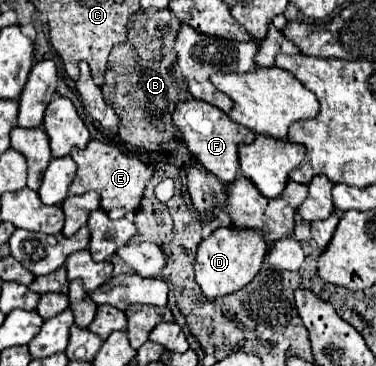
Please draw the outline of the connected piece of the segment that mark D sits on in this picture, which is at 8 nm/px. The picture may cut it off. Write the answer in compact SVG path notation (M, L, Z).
M218 228L206 240L200 242L196 254L196 282L200 284L204 296L208 300L234 294L252 282L252 278L260 272L260 266L268 254L270 246L258 230L246 228Z

